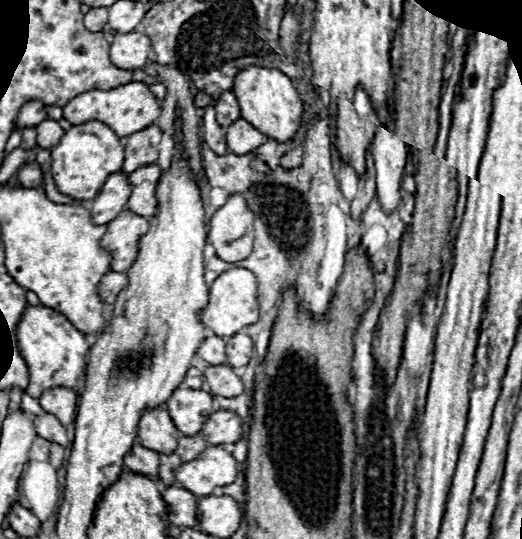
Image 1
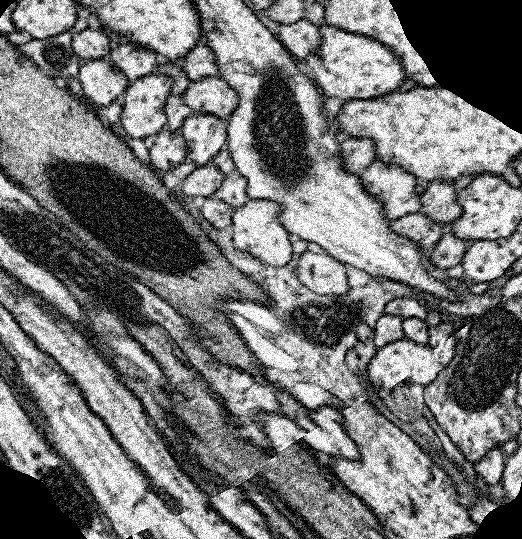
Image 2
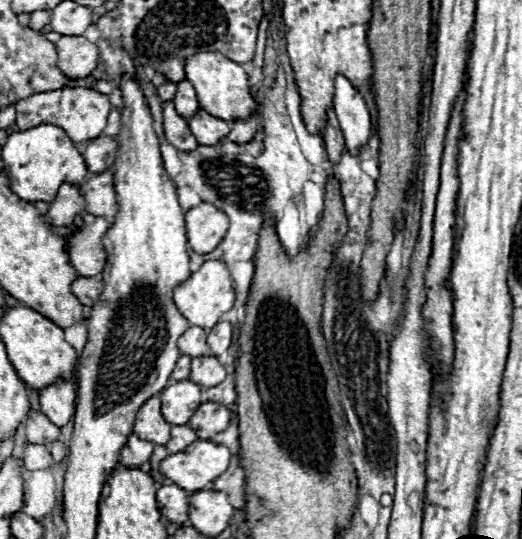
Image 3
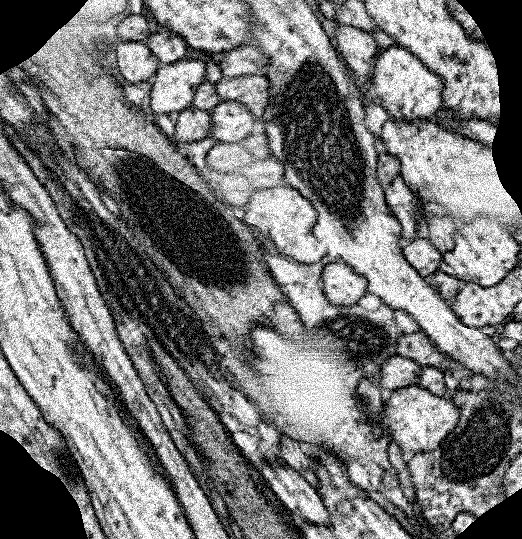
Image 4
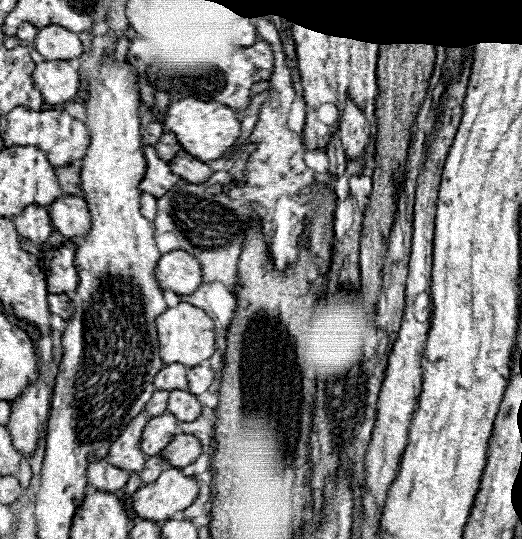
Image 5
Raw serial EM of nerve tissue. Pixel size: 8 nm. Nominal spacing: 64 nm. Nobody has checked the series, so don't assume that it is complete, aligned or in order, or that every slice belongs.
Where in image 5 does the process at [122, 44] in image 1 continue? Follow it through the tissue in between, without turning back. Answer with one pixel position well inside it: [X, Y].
[58, 82]

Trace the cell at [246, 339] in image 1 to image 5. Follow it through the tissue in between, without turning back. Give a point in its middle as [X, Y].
[202, 377]

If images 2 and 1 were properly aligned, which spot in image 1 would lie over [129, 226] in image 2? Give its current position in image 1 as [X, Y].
[305, 415]

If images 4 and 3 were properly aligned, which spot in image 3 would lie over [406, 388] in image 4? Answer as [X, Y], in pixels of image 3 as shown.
[210, 110]

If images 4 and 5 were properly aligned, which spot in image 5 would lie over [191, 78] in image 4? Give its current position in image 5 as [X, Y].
[151, 493]

